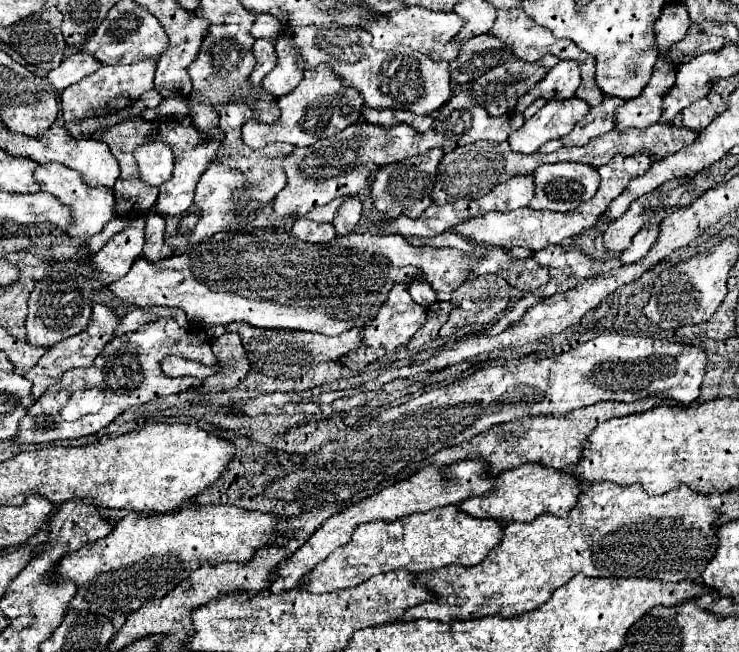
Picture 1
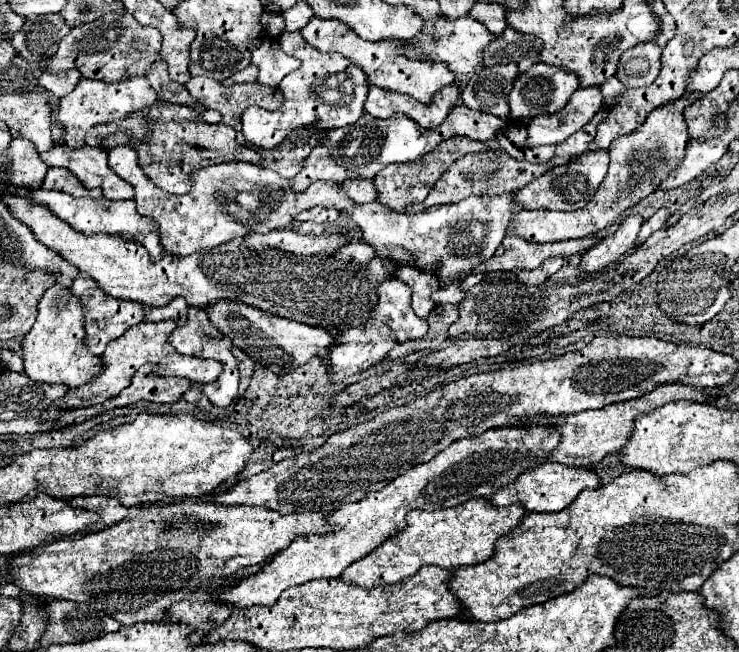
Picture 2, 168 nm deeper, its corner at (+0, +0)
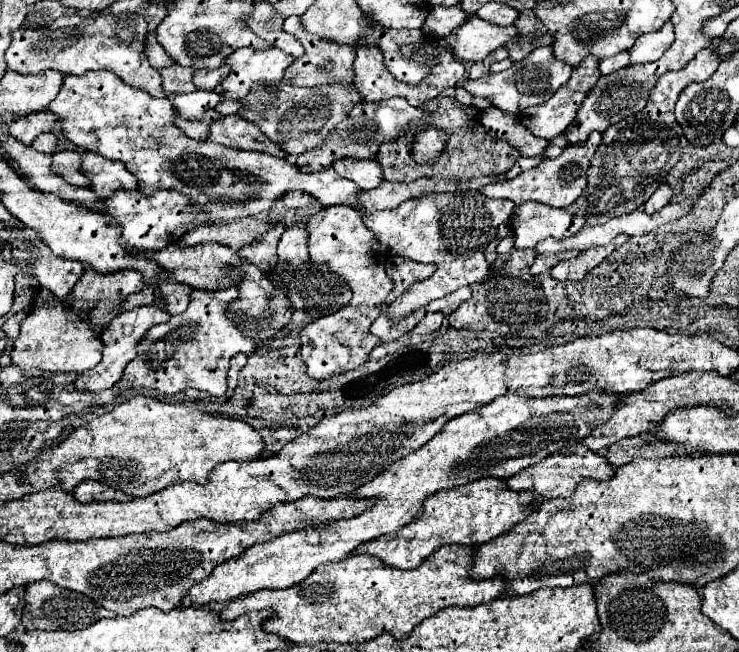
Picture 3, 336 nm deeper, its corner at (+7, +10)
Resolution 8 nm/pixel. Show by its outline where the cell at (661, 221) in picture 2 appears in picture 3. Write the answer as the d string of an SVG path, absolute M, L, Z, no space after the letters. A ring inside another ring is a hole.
M660 184L658 190L648 198L648 202L644 204L644 212L646 214L656 214L660 208L664 208L668 202L670 202L670 196L672 196L672 190L668 184Z

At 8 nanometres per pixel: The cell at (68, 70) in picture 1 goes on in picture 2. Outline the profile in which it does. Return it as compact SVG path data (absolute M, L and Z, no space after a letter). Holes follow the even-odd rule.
M67 70L67 72L59 72L59 74L43 72L37 82L39 82L39 86L43 86L45 90L49 90L53 98L61 100L61 98L67 96L71 90L75 90L75 86L77 86L79 80L81 80L81 72L79 72L79 70Z

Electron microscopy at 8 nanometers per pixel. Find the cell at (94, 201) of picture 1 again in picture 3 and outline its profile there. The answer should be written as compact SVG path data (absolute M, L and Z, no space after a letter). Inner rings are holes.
M74 150L52 154L52 172L74 186L88 188L88 178L80 172L80 156Z

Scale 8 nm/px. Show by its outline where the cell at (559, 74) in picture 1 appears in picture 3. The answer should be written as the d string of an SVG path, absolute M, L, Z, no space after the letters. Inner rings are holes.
M544 46L544 48L536 48L532 50L524 60L514 62L508 70L498 72L498 74L488 74L480 80L464 80L464 88L472 94L472 96L480 96L480 98L488 98L492 100L492 106L510 112L510 114L520 114L522 110L530 108L530 106L538 106L542 102L546 102L562 84L566 84L572 76L572 66L560 62L554 58L552 54L552 46Z

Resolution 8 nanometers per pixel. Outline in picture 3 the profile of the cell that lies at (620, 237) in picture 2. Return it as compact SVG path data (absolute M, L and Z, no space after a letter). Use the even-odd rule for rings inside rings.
M620 234L616 236L610 244L606 246L592 246L584 252L580 252L576 258L572 260L560 260L552 270L550 274L556 278L556 280L582 280L594 266L598 266L604 258L608 258L618 246L622 246L624 242L628 240L626 234Z

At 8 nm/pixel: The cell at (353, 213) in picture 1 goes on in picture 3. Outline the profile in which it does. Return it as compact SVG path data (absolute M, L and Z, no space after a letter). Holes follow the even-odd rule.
M344 158L344 160L334 162L334 170L342 178L350 178L352 182L356 182L362 190L372 190L372 188L380 186L380 182L384 180L380 164L376 160Z

